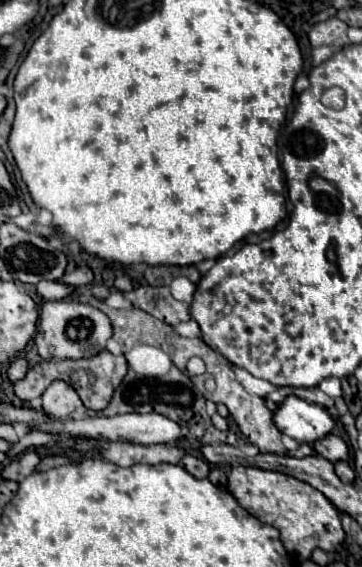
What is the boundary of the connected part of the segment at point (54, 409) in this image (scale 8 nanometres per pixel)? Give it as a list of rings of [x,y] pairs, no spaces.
[[[53,381],[43,393],[43,411],[53,419],[65,419],[77,407],[81,407],[81,399],[65,381]]]

